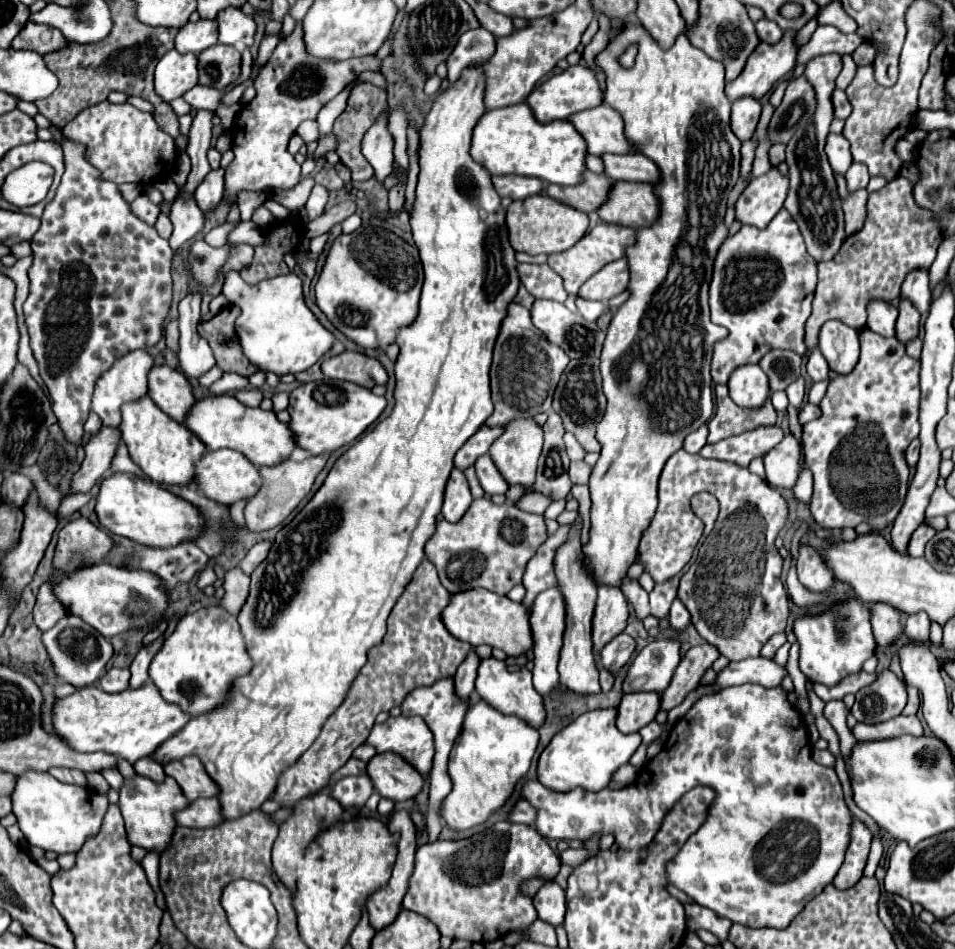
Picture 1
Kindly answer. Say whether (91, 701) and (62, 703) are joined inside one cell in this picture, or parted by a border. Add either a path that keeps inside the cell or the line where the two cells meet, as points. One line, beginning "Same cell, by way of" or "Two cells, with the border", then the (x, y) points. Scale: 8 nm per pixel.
Same cell, by way of (77, 706)

